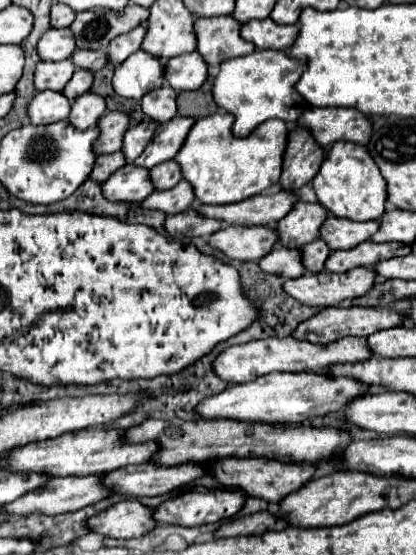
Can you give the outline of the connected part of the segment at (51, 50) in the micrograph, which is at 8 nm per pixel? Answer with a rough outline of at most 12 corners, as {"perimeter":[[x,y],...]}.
{"perimeter":[[49,29],[37,43],[41,61],[63,61],[75,51],[71,29]]}

